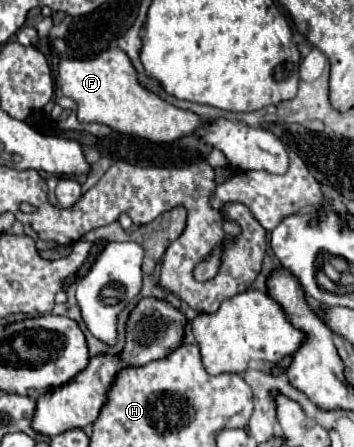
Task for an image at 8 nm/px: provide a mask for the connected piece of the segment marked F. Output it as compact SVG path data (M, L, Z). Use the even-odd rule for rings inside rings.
M108 47L90 57L74 59L60 57L58 61L58 85L64 97L76 101L78 121L80 123L102 123L112 127L114 131L138 135L142 139L154 143L170 143L180 139L182 135L192 133L202 127L202 121L196 113L178 109L158 95L146 91L136 77L136 71L128 59L128 55L118 47Z

